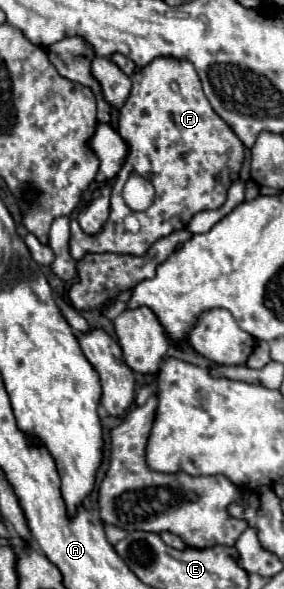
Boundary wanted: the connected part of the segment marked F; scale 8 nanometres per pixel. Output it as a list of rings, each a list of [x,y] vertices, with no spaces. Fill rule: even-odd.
[[[159,57],[137,69],[131,81],[133,87],[119,111],[117,123],[119,135],[129,143],[129,155],[111,189],[111,215],[95,235],[85,235],[79,223],[71,221],[71,255],[75,259],[81,259],[85,251],[145,255],[157,239],[185,229],[195,213],[219,209],[225,203],[227,189],[239,177],[245,147],[203,95],[193,63]],[[131,173],[145,177],[155,187],[155,201],[147,211],[135,213],[125,207],[121,189]],[[127,215],[139,221],[137,233],[125,229],[123,219]]]

